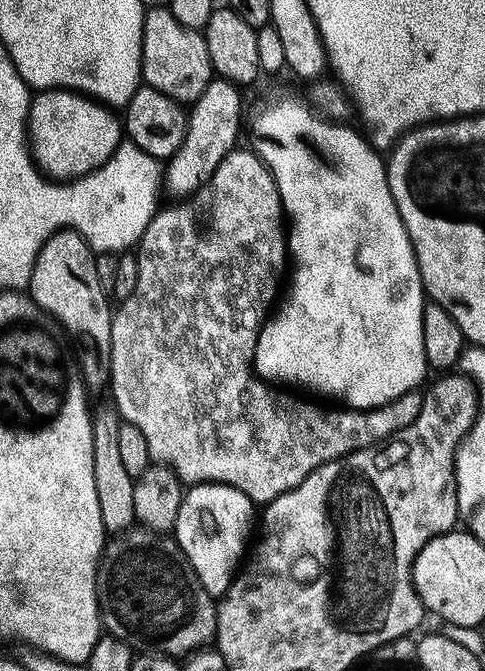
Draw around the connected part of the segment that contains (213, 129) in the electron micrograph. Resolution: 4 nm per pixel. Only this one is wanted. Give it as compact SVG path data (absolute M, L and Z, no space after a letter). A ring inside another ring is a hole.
M214 78L190 105L186 138L182 138L182 146L178 146L176 153L162 168L162 188L167 195L169 192L172 198L192 196L237 147L236 139L240 136L240 92L241 89L234 82Z

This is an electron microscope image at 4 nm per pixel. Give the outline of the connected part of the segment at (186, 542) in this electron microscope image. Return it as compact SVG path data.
M195 484L185 491L178 518L174 522L174 538L186 554L203 589L213 598L223 596L233 582L233 574L237 571L236 566L246 546L250 524L254 522L252 511L252 500L228 484Z

